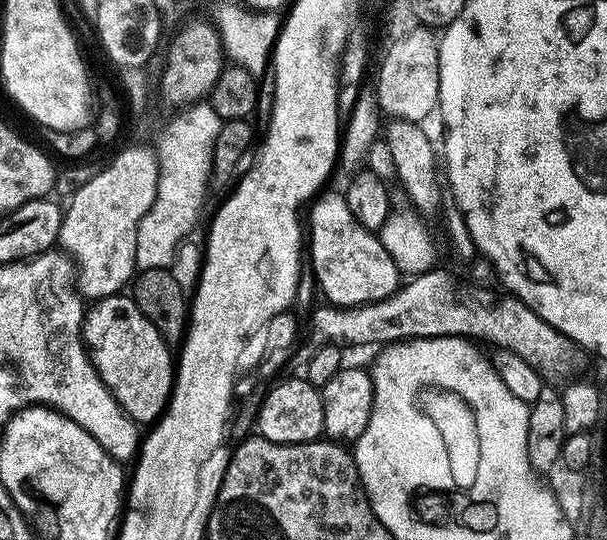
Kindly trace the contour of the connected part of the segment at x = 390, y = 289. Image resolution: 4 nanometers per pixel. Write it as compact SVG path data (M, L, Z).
M323 192L308 213L310 268L319 292L331 306L357 307L387 299L402 283L402 273L383 247L381 238L370 232L347 209L341 193Z

